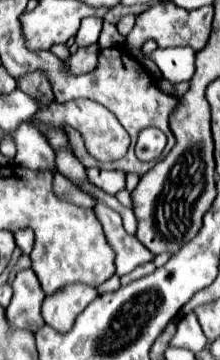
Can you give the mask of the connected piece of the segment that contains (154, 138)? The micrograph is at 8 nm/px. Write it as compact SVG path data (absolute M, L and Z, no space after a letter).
M143 129L135 145L135 155L141 161L153 161L161 155L163 147L165 147L165 135L159 129Z

